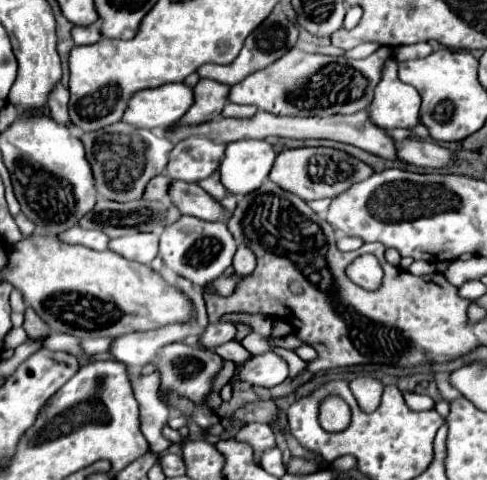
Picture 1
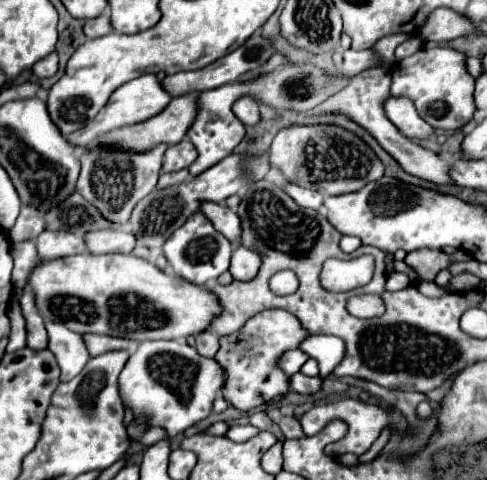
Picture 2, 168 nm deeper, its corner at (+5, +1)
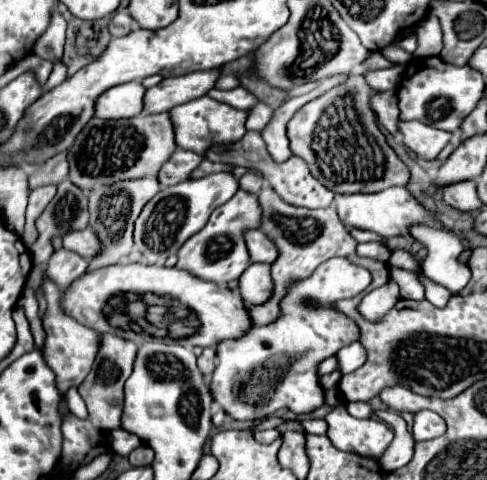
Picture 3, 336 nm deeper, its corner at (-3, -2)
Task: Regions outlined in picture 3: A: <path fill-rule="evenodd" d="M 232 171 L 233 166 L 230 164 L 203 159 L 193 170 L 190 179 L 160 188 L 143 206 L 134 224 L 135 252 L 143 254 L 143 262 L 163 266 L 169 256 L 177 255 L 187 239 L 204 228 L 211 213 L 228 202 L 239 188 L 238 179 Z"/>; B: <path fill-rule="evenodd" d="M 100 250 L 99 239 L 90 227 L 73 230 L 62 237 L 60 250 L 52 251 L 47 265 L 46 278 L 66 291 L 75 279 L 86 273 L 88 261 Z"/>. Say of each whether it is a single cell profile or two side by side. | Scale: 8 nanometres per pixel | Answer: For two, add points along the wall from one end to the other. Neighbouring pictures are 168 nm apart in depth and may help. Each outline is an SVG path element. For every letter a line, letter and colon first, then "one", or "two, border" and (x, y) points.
A: two, border (231, 173), (229, 171), (219, 171), (190, 179)
B: two, border (62, 247), (75, 251), (88, 260)

